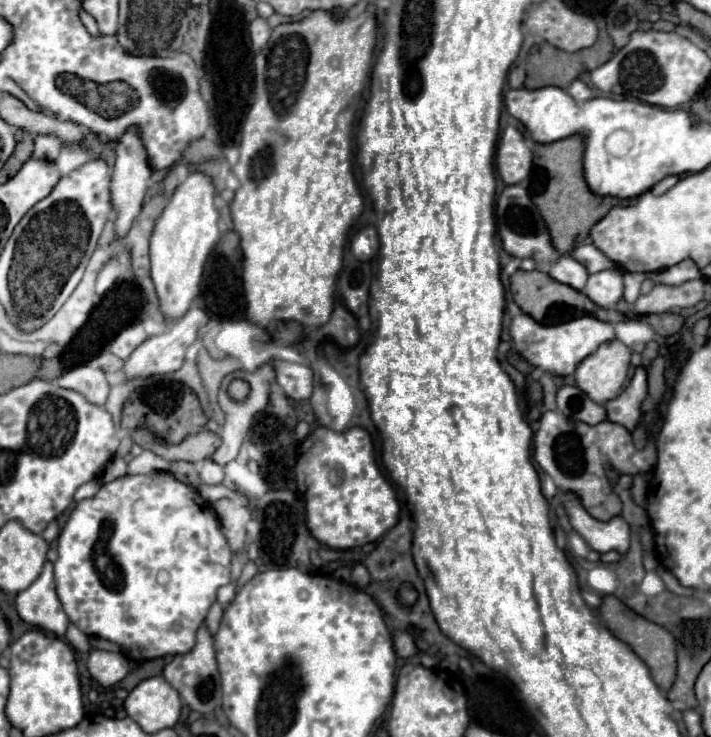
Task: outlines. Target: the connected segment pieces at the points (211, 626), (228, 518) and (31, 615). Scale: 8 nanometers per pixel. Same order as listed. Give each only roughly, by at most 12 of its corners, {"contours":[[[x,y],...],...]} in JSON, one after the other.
{"contours":[[[212,604],[206,616],[206,628],[214,634],[222,620],[224,608]],[[230,498],[212,502],[230,548],[240,552],[246,524],[252,518],[246,506]],[[52,562],[16,594],[24,622],[64,636],[68,616],[56,596]]]}

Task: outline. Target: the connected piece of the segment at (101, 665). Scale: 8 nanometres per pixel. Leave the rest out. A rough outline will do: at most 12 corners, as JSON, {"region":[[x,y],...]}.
{"region":[[92,650],[88,672],[110,688],[128,674],[118,652]]}

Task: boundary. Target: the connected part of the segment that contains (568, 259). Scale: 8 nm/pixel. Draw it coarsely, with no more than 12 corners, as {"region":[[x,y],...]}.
{"region":[[570,254],[556,258],[548,272],[554,280],[584,290],[588,270]]}

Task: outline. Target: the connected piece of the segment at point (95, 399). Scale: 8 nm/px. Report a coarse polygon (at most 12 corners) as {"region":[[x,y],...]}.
{"region":[[78,366],[64,372],[58,386],[102,406],[108,382],[102,370]]}

